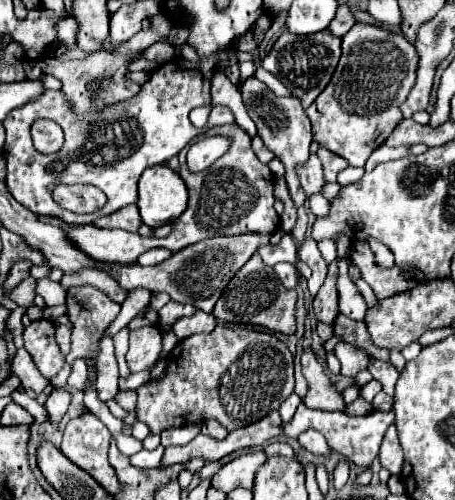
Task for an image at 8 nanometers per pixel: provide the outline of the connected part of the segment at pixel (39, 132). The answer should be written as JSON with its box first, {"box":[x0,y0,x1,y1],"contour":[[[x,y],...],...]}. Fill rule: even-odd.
{"box":[31,120,63,152],"contour":[[[37,120],[35,126],[31,128],[31,134],[33,134],[35,148],[39,152],[55,152],[63,144],[63,130],[59,130],[55,122]]]}

